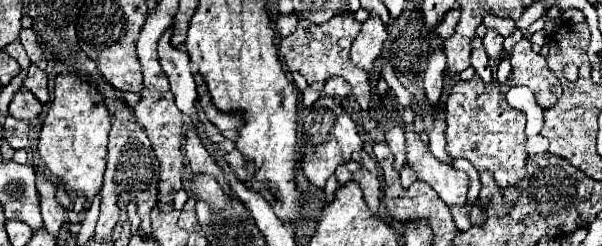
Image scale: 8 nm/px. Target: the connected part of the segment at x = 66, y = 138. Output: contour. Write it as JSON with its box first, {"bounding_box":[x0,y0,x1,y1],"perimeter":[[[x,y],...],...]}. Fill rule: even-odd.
{"bounding_box":[39,74,111,200],"perimeter":[[[71,74],[55,78],[53,94],[55,98],[39,134],[39,156],[45,168],[65,182],[75,194],[93,200],[103,186],[107,138],[111,130],[107,108],[101,94],[97,94],[89,82]]]}

